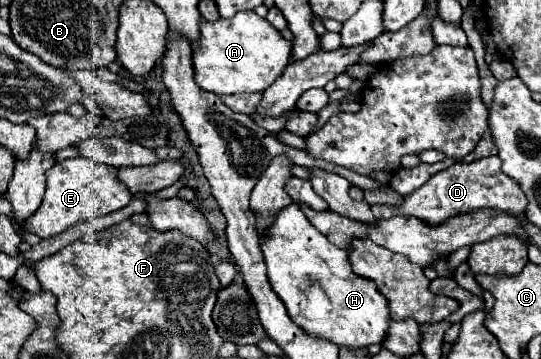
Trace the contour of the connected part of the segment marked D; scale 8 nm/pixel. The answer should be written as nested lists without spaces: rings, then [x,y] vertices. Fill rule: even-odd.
[[[489,156],[475,162],[455,162],[447,170],[441,170],[433,174],[421,188],[415,192],[403,196],[401,204],[373,204],[371,212],[377,218],[393,218],[393,216],[415,216],[419,220],[425,220],[429,226],[437,226],[447,222],[453,216],[459,214],[471,214],[479,208],[493,208],[497,212],[507,212],[511,216],[517,216],[525,210],[525,194],[521,192],[519,184],[515,184],[513,178],[505,176],[501,170],[501,158]]]

